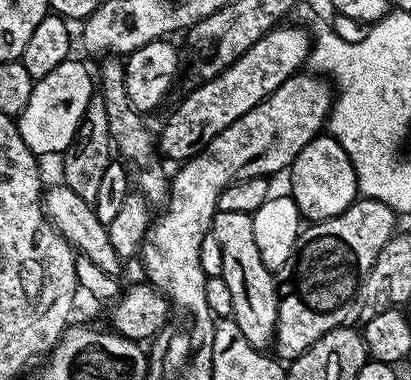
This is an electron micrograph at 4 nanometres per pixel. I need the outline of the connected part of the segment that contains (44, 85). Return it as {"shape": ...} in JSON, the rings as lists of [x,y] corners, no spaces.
{"shape":[[[76,59],[64,60],[48,77],[37,80],[28,105],[24,105],[22,114],[17,116],[20,137],[24,137],[24,145],[36,156],[58,155],[66,150],[74,140],[90,99],[96,94],[95,76],[93,79],[89,69]]]}

